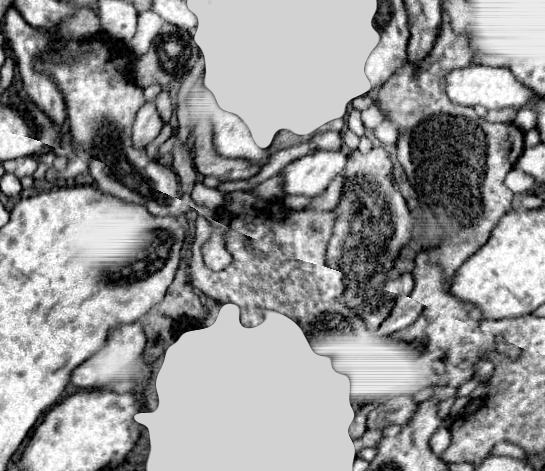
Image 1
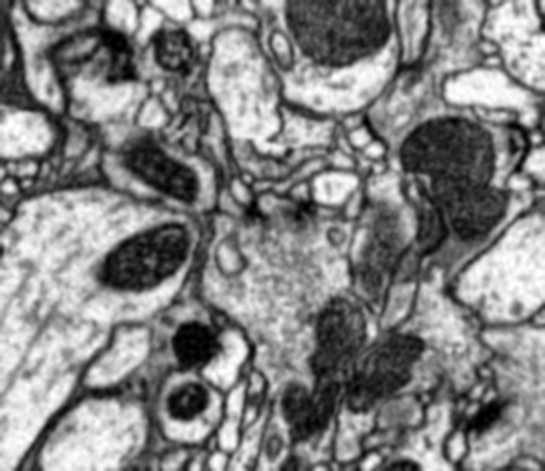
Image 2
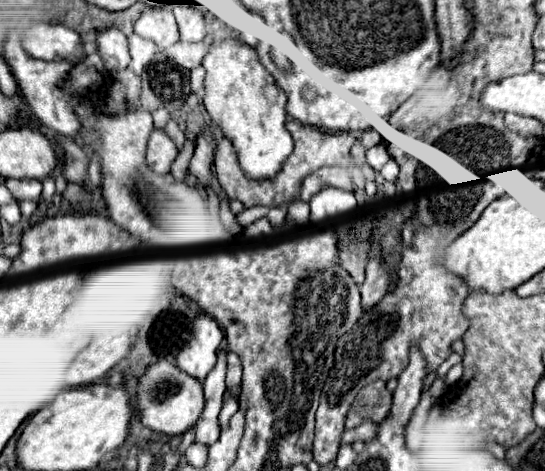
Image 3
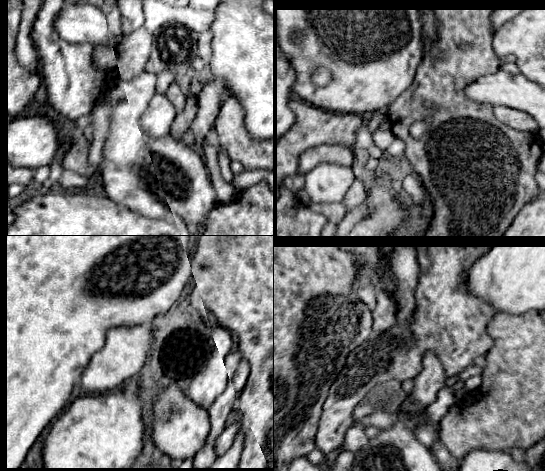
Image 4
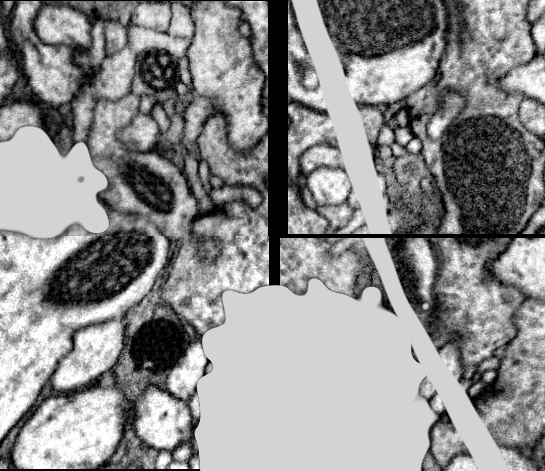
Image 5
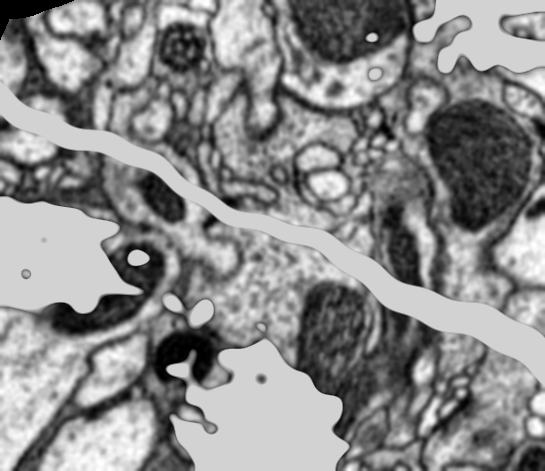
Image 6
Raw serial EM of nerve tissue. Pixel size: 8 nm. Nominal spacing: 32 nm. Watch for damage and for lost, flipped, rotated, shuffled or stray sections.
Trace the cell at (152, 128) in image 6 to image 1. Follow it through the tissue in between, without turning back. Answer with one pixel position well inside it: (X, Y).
(146, 125)

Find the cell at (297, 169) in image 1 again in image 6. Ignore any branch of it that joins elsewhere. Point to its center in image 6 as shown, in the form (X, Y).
(327, 184)

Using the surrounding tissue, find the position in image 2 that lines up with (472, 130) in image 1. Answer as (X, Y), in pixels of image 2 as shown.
(473, 132)

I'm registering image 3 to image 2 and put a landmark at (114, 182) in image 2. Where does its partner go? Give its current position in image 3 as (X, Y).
(111, 211)

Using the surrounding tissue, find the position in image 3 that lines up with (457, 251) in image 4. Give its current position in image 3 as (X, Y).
(437, 230)

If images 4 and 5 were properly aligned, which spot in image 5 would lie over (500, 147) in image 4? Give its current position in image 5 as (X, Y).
(512, 150)

